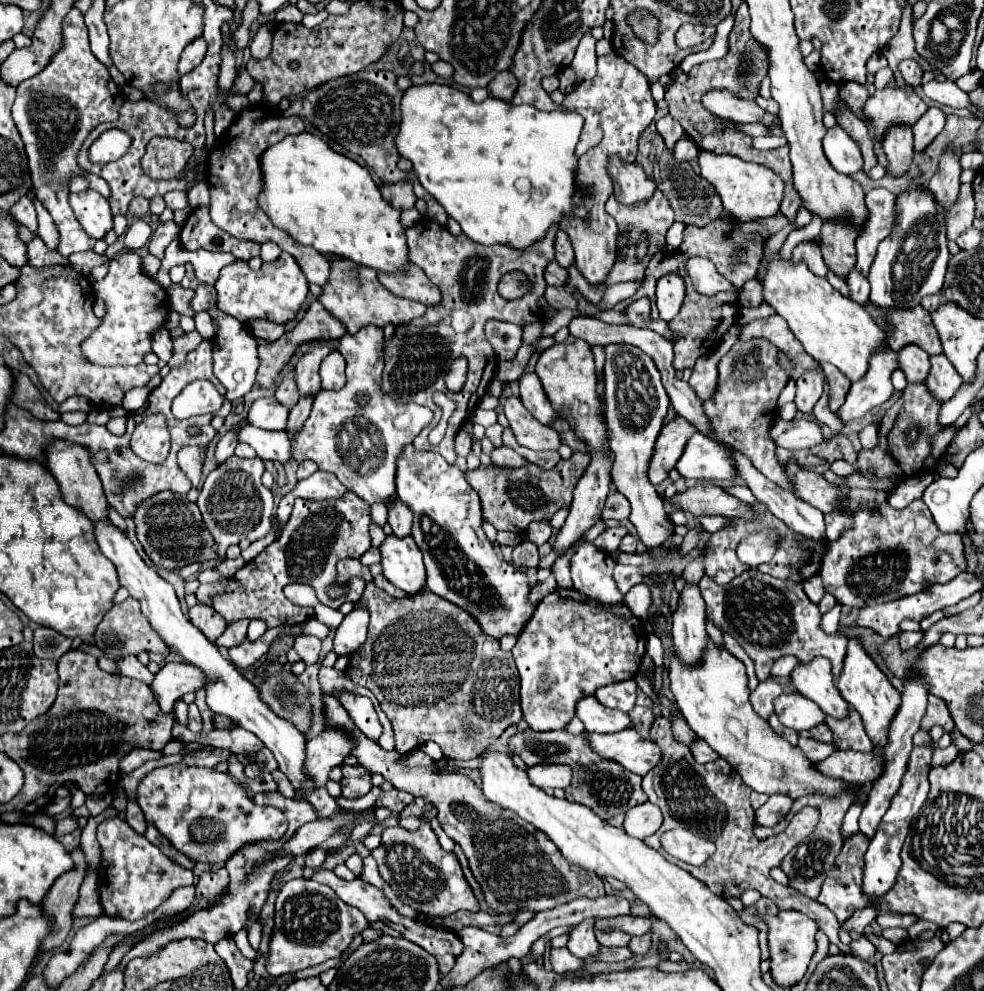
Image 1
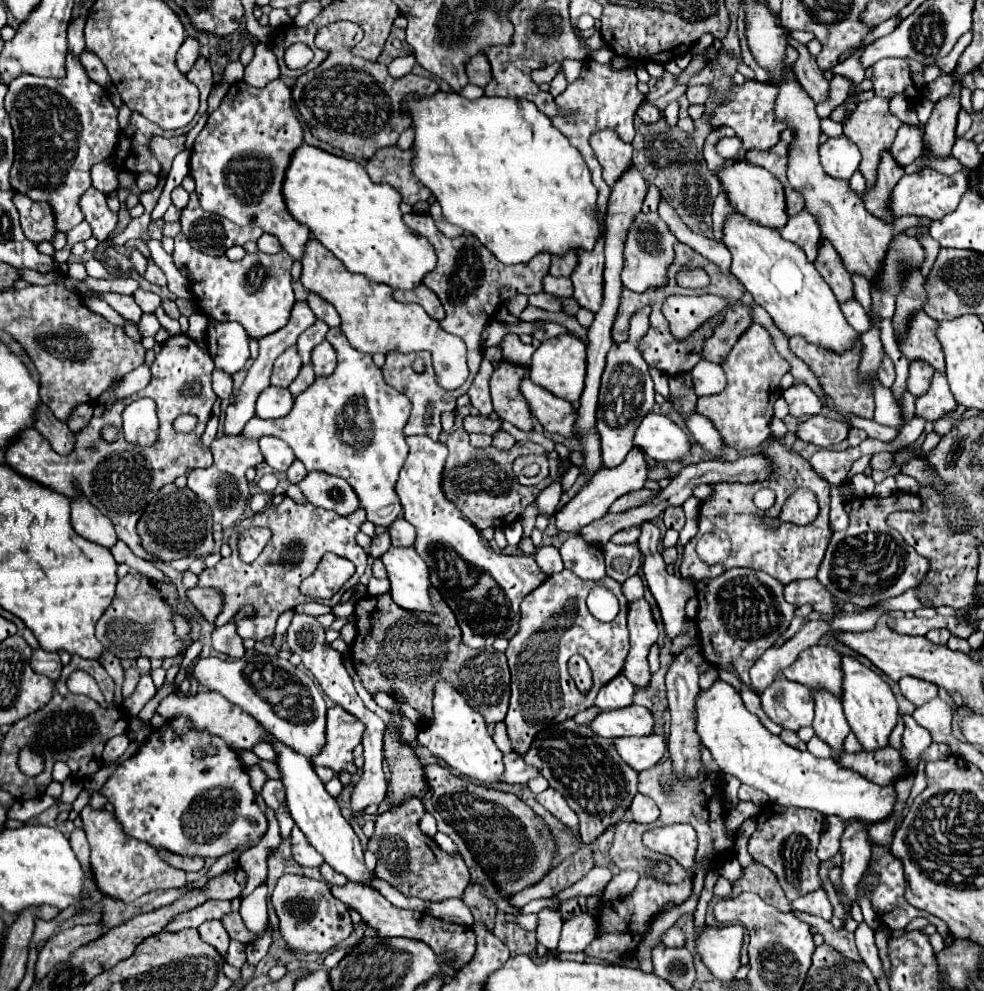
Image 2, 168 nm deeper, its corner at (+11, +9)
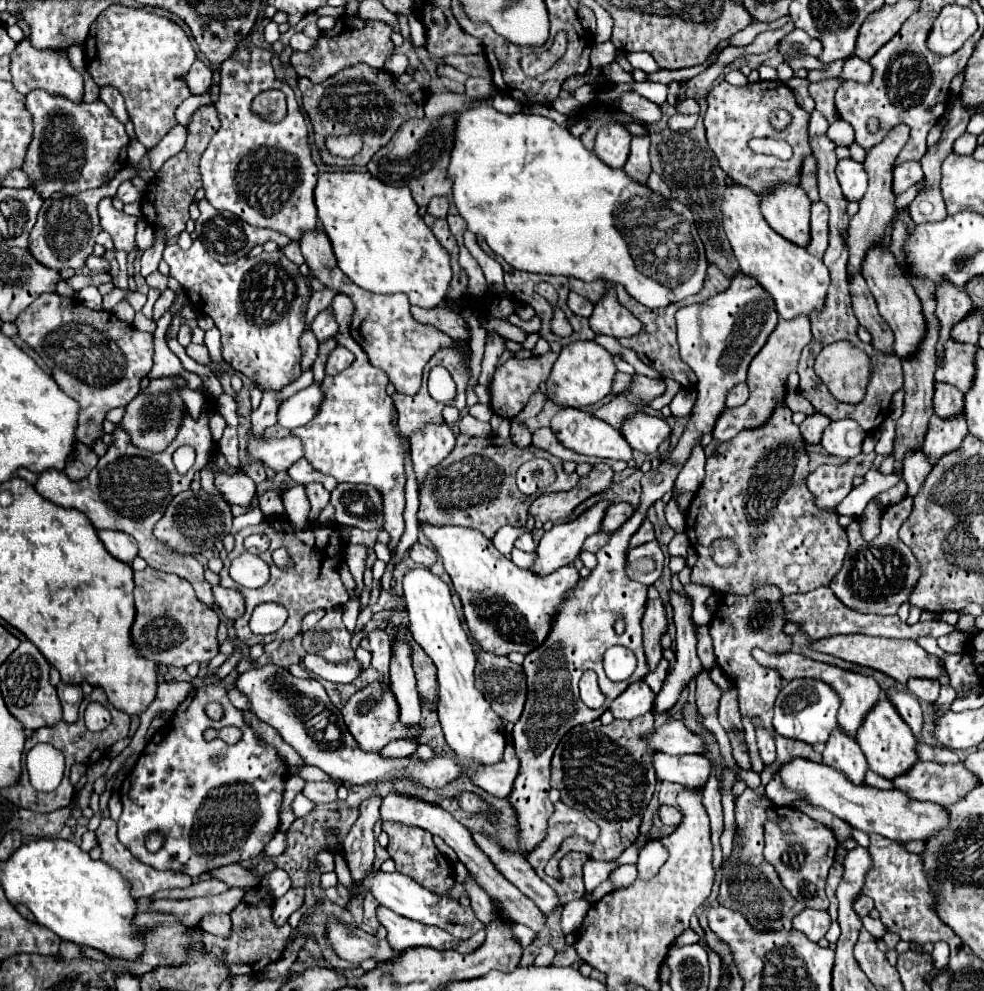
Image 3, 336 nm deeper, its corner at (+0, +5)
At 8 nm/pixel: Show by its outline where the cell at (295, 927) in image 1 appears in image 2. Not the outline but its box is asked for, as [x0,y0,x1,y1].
[271,873,353,955]

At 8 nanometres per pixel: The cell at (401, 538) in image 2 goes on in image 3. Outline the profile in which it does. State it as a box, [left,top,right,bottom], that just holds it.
[410,543,436,567]

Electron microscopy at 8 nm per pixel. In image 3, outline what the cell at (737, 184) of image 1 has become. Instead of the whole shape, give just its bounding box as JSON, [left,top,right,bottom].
[760,183,810,247]

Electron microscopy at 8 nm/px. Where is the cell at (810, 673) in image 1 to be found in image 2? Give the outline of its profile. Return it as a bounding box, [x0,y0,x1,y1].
[811,687,851,759]

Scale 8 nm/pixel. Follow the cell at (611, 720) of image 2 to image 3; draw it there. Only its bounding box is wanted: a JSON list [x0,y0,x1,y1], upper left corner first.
[648,719,706,755]

